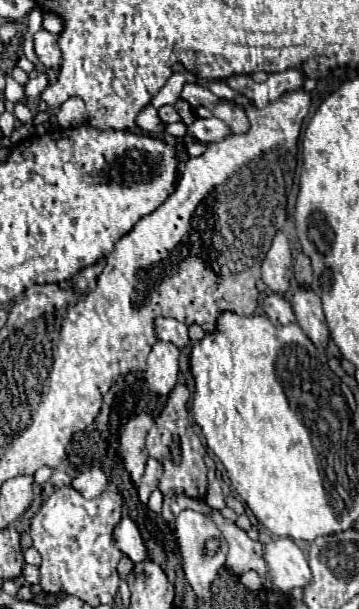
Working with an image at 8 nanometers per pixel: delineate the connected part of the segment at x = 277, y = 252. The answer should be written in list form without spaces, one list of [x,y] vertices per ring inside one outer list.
[[[282,231],[274,235],[272,247],[266,253],[266,259],[262,263],[262,281],[274,291],[274,293],[286,293],[292,277],[292,253],[288,239]]]

